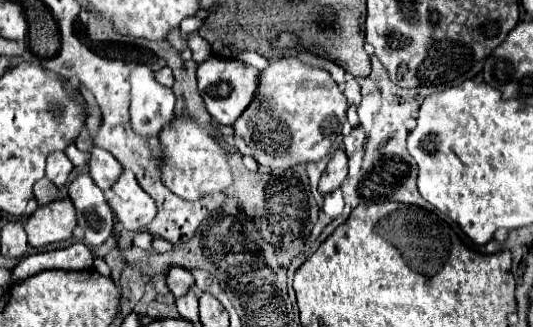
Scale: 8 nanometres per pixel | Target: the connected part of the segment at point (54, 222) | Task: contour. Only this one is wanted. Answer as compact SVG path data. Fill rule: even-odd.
M57 199L39 207L27 219L25 231L31 247L43 247L49 243L67 241L73 235L75 225L75 207L71 199Z

